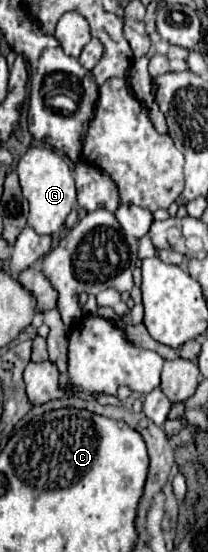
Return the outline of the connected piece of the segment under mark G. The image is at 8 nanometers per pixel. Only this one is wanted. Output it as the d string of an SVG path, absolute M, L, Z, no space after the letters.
M31 146L17 164L23 196L29 202L27 224L37 234L55 234L63 228L67 214L77 206L75 180L67 162L50 146Z

